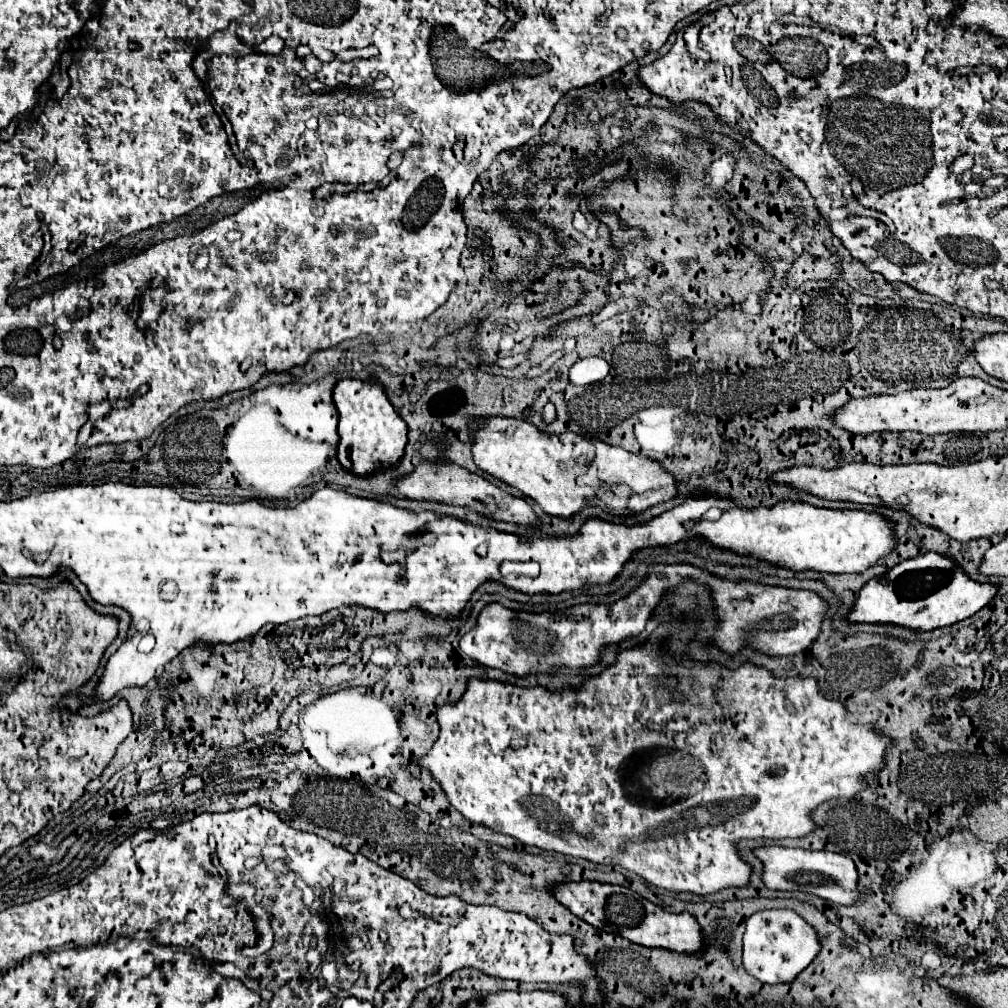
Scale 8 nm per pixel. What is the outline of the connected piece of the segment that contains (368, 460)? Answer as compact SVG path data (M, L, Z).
M341 379L333 389L333 403L339 411L339 463L357 473L369 475L379 467L397 463L407 445L407 425L395 413L385 387L377 379Z

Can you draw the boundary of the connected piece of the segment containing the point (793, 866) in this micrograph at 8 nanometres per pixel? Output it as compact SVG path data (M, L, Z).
M761 847L755 855L763 861L763 883L777 891L805 891L837 905L855 905L865 893L859 889L859 873L853 861L831 851L809 851L789 847Z

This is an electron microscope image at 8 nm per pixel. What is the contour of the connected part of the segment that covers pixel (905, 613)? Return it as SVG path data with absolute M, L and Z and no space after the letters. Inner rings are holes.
M929 551L895 565L891 571L877 579L871 579L855 599L849 621L895 623L911 629L929 631L971 617L979 609L989 605L997 591L999 585L995 583L979 583L971 579L953 557Z

